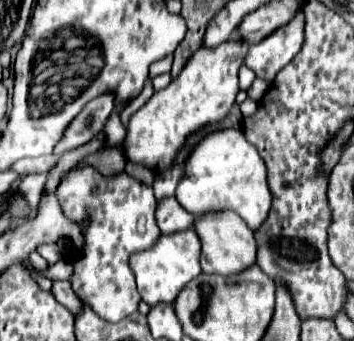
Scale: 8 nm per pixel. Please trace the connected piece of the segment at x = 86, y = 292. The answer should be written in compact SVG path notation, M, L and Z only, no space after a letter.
M86 167L82 171L72 171L68 179L60 183L58 199L64 213L78 223L86 217L86 209L90 213L90 227L84 231L84 255L72 257L74 275L70 283L74 293L90 303L90 307L106 321L120 321L136 313L142 297L134 285L134 273L128 259L136 251L150 249L160 237L160 229L154 221L156 199L152 189L126 173L106 179L96 169Z

